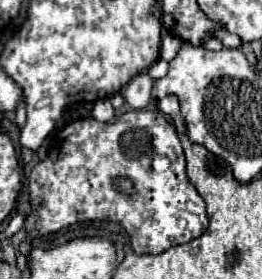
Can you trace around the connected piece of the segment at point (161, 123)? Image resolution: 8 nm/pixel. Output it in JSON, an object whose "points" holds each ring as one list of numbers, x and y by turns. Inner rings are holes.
{"points":[[150,109,128,111,110,123,100,123,94,117,68,123,52,141,48,157,32,167,28,177,28,203,32,211,36,211,36,229,40,235,56,233,78,221,116,221,130,235,132,249,138,255,162,253,172,245,188,243,200,237,208,227,206,203,186,177,186,159,180,139,174,127,158,111],[120,175,132,179,136,187,132,197,124,197,110,185,110,181]]}

